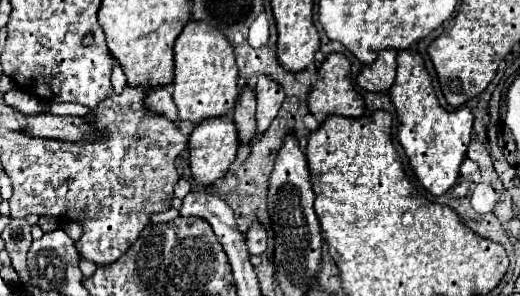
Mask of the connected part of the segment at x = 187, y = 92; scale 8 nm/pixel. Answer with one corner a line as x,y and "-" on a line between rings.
190,20
174,42
174,84
172,98
178,106
178,118
188,122
202,122
208,118
224,116
234,108
238,98
238,66
234,46
214,26

